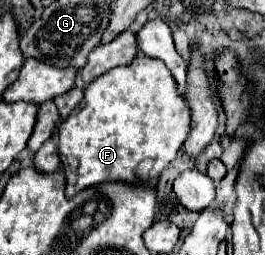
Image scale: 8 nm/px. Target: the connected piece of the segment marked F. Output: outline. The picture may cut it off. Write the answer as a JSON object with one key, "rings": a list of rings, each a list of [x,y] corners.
{"rings":[[[139,53],[129,67],[117,67],[91,81],[81,103],[57,129],[59,159],[67,177],[67,197],[107,181],[151,185],[177,157],[189,137],[191,111],[177,95],[169,69]]]}

